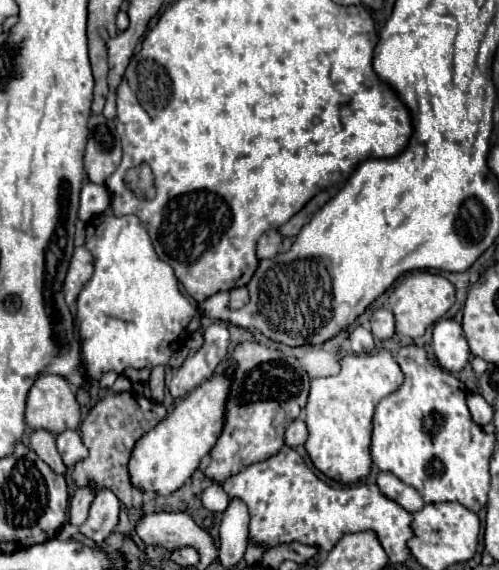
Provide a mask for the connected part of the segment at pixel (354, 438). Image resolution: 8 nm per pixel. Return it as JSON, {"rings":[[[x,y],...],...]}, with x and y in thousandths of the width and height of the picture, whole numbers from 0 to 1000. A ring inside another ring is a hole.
{"rings":[[[774,612],[754,619],[693,623],[685,626],[681,644],[677,658],[629,665],[621,672],[621,696],[609,721],[609,739],[621,756],[613,791],[629,819],[653,837],[689,851],[709,851],[729,844],[745,823],[741,770],[749,714],[806,675],[810,654]]]}

